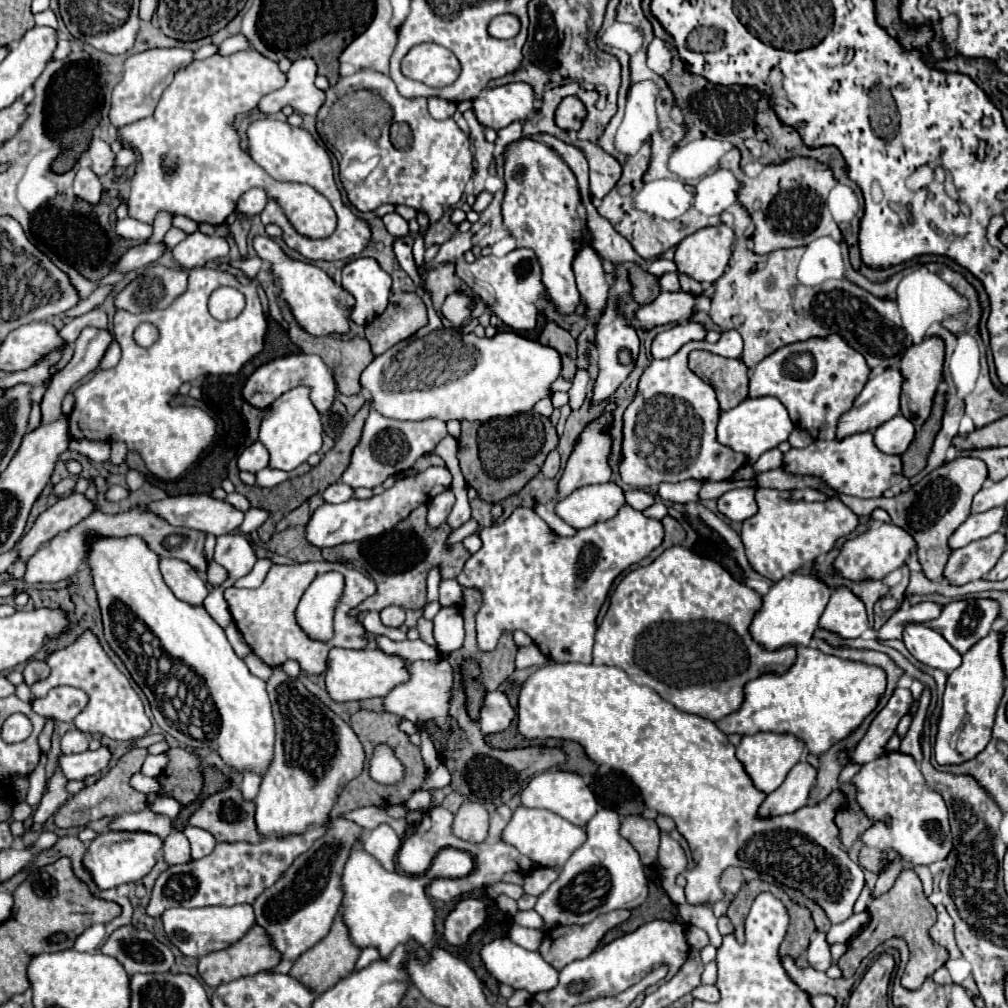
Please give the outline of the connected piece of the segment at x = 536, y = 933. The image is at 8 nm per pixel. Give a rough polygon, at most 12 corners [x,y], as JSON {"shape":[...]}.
{"shape":[[514,924],[508,938],[526,950],[538,950],[540,930]]}

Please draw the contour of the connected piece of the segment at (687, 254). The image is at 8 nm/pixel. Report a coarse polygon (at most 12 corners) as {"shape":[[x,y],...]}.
{"shape":[[726,224],[686,236],[674,252],[678,274],[716,282],[732,256]]}

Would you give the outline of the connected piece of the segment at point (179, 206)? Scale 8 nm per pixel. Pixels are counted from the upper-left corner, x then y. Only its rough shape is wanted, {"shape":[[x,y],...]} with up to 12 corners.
{"shape":[[256,50],[178,70],[118,130],[128,216],[224,224],[264,188],[298,234],[336,230],[312,186],[240,150],[234,116],[286,84]]}

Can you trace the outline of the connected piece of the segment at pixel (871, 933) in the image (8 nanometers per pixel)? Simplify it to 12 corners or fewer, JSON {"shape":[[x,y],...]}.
{"shape":[[912,870],[868,904],[868,938],[836,962],[844,978],[880,942],[910,946],[902,986],[918,990],[948,960],[930,938],[936,910]]}

